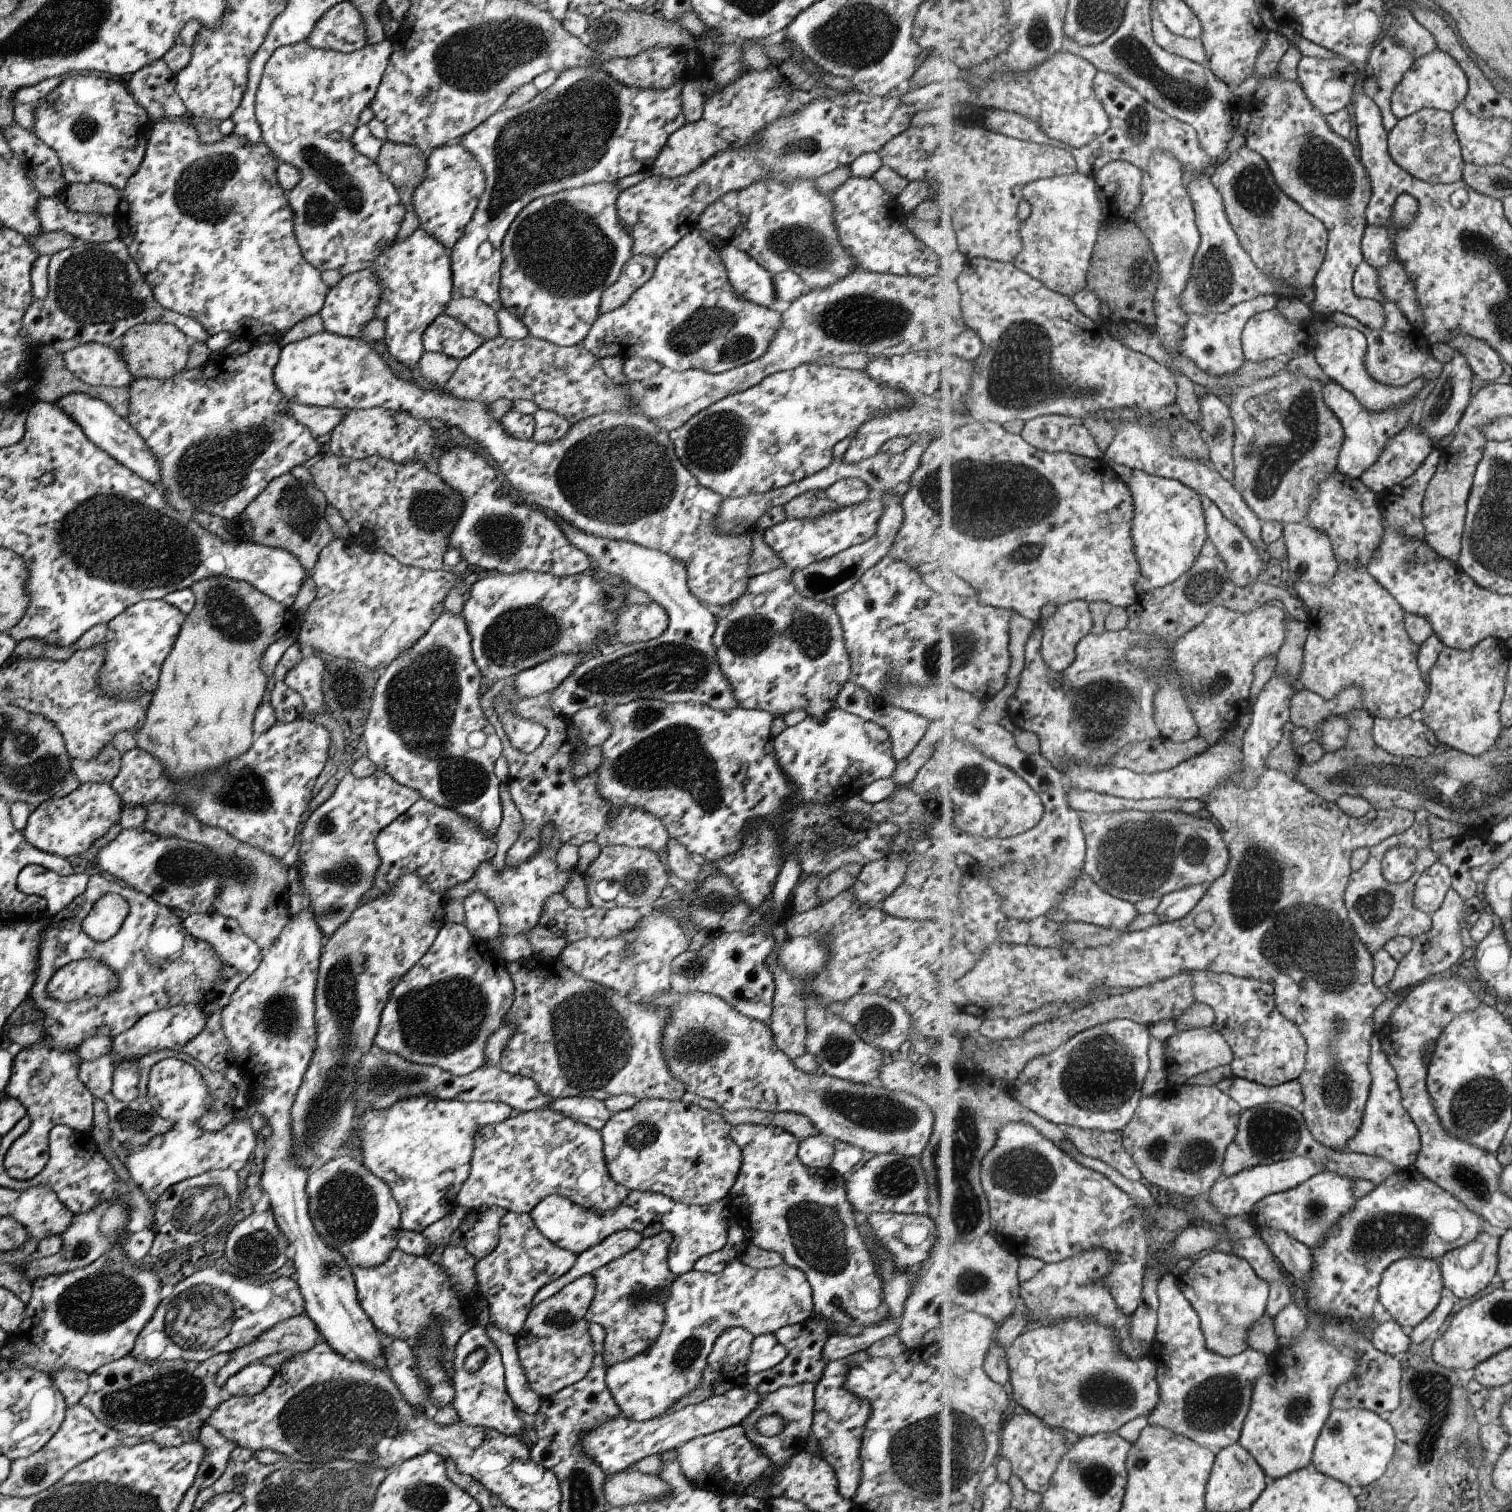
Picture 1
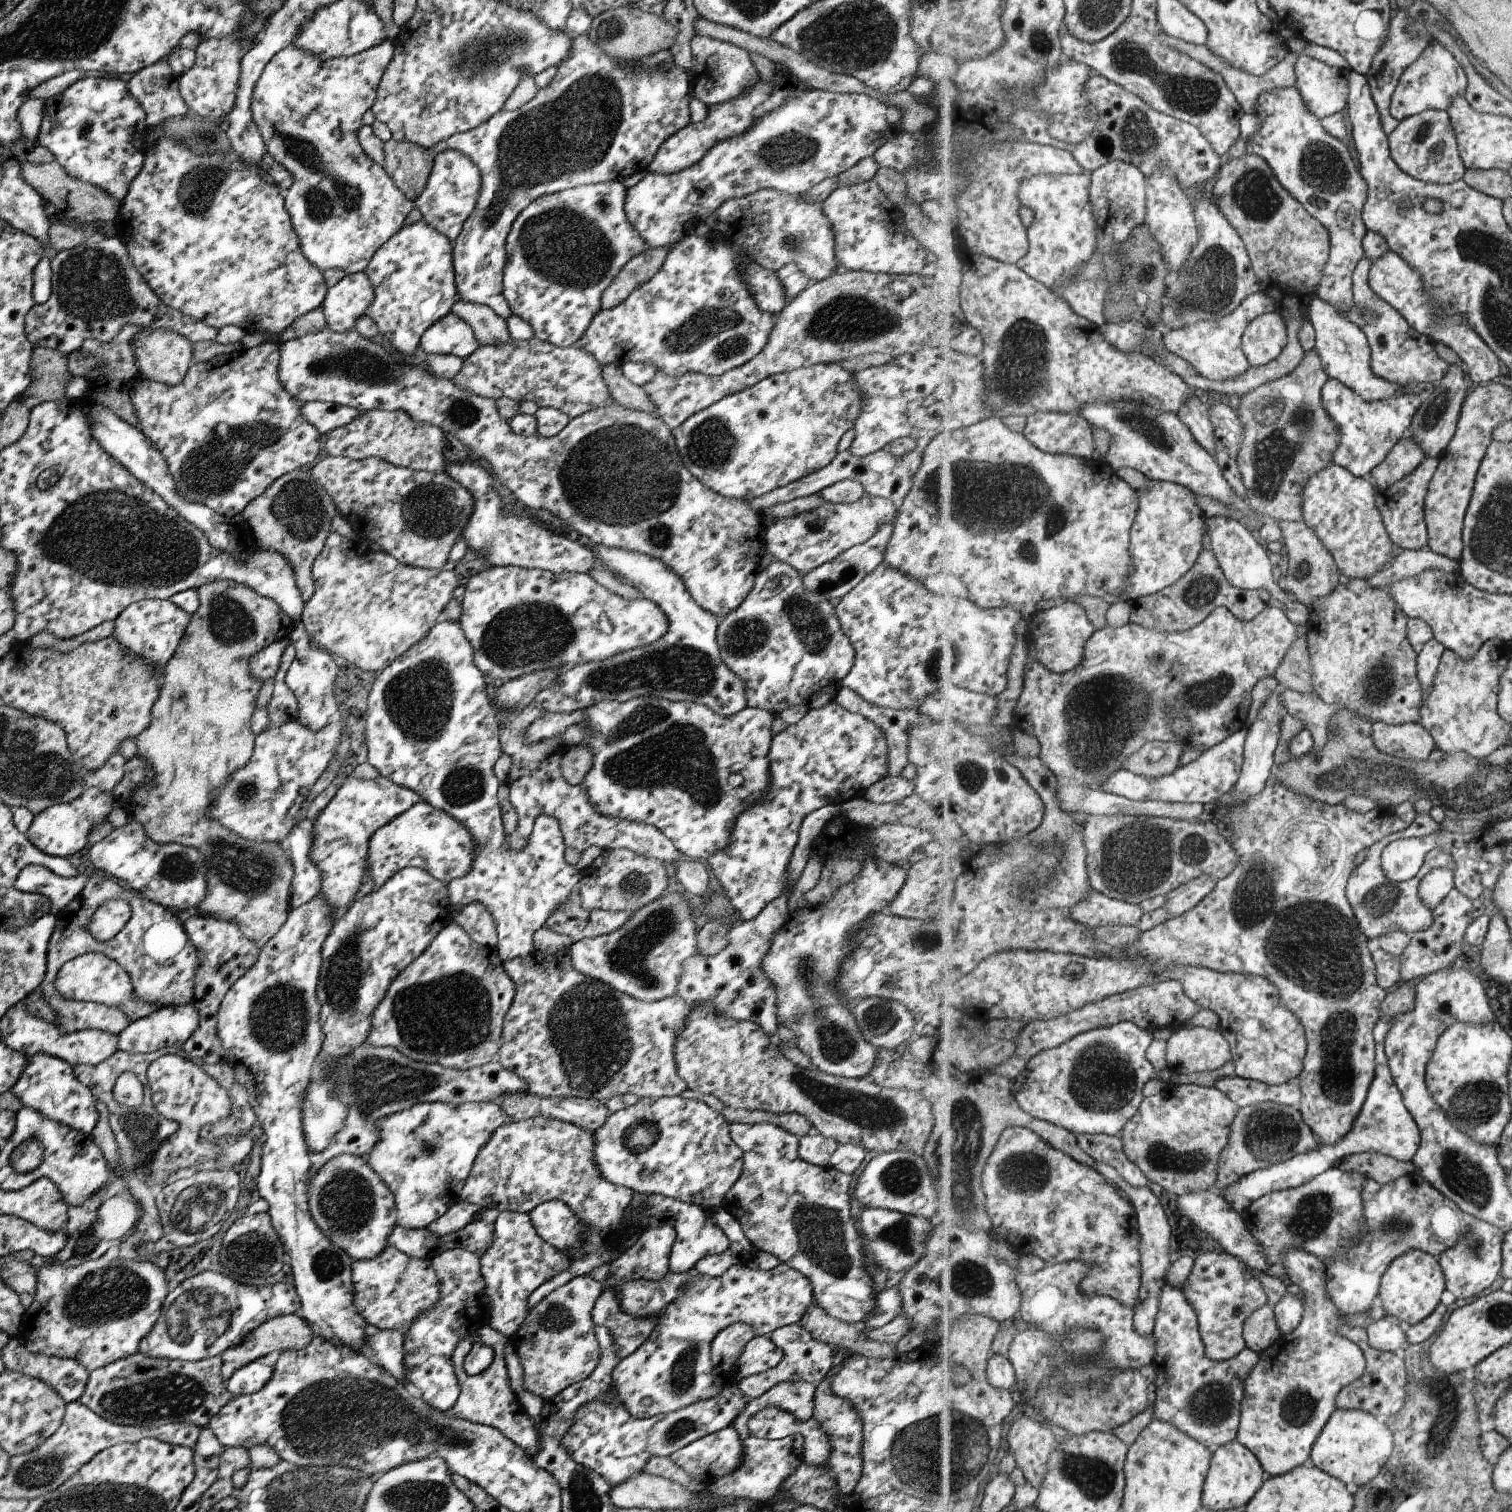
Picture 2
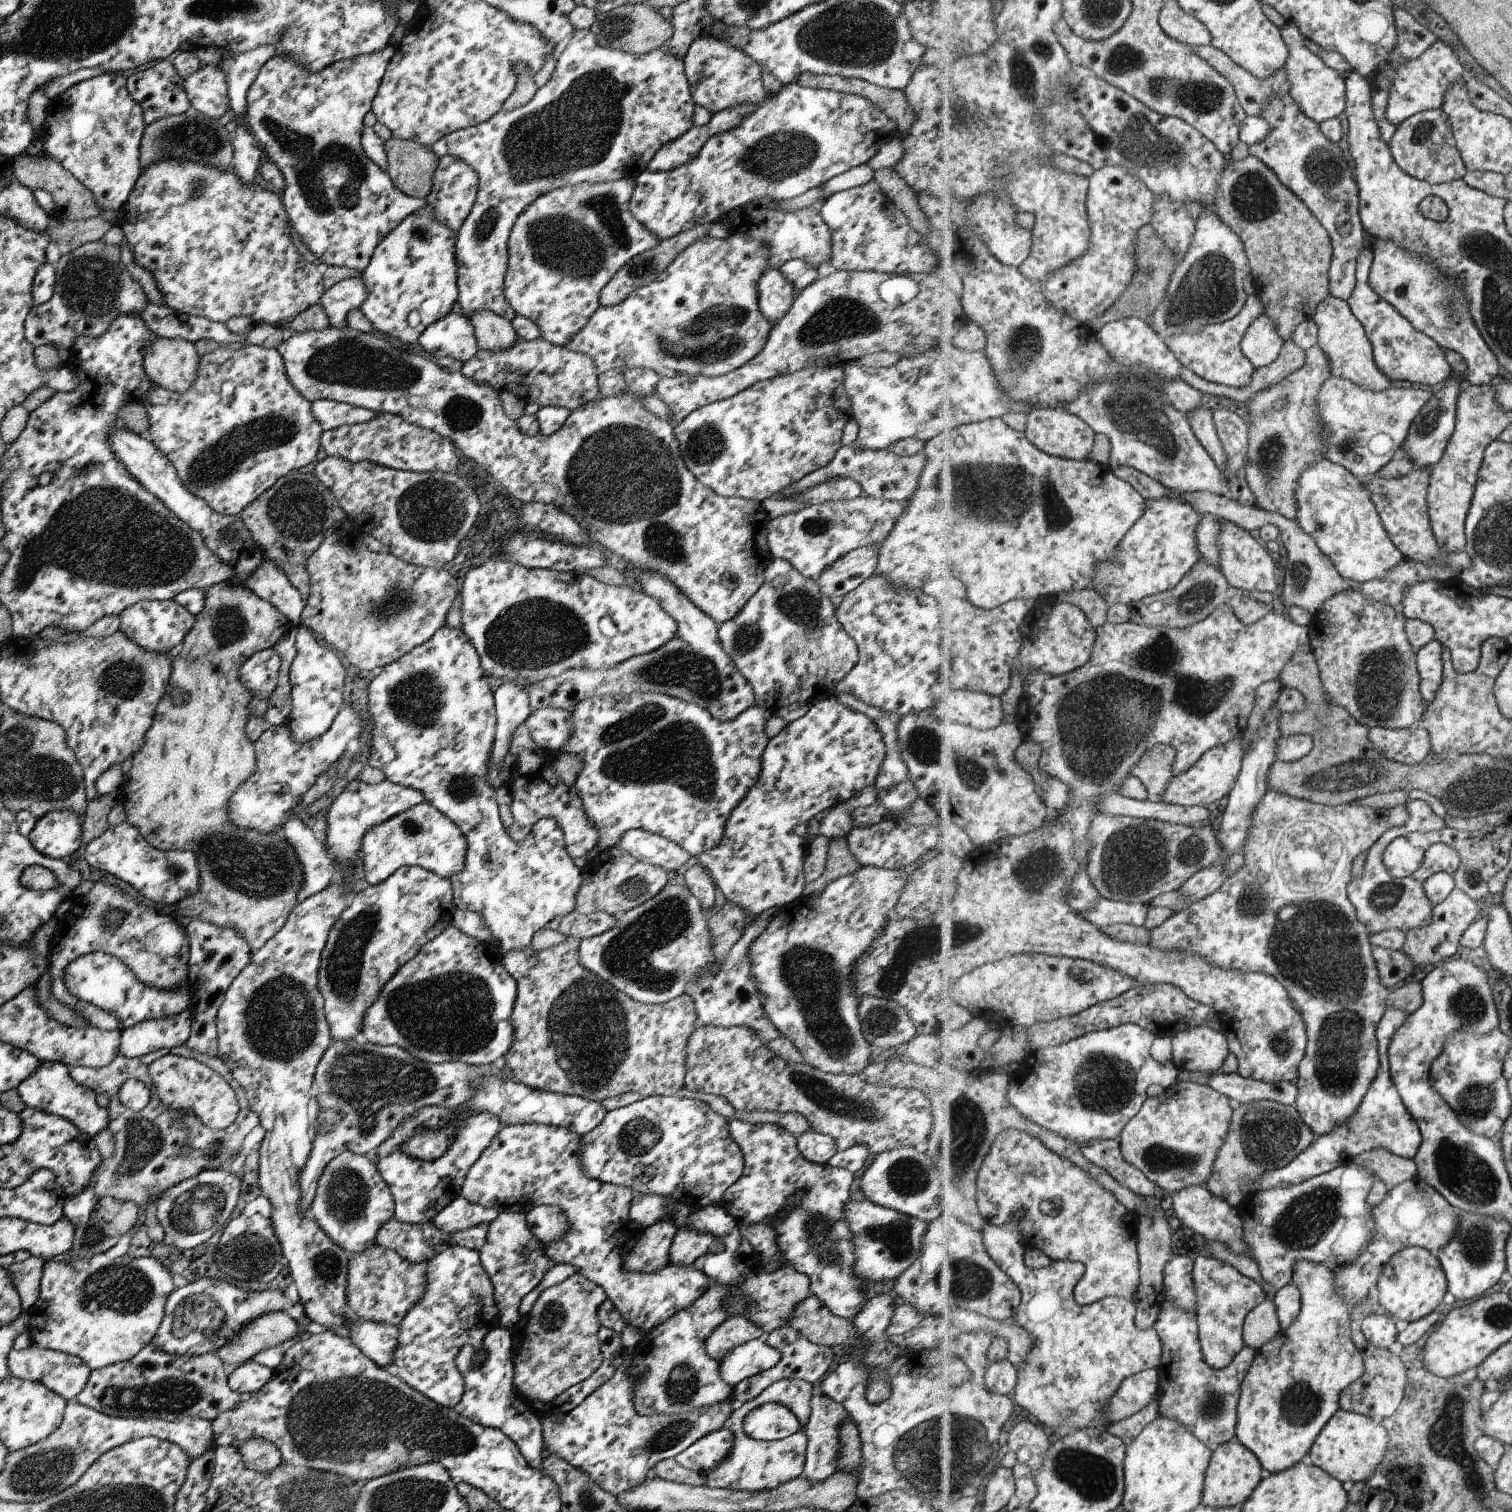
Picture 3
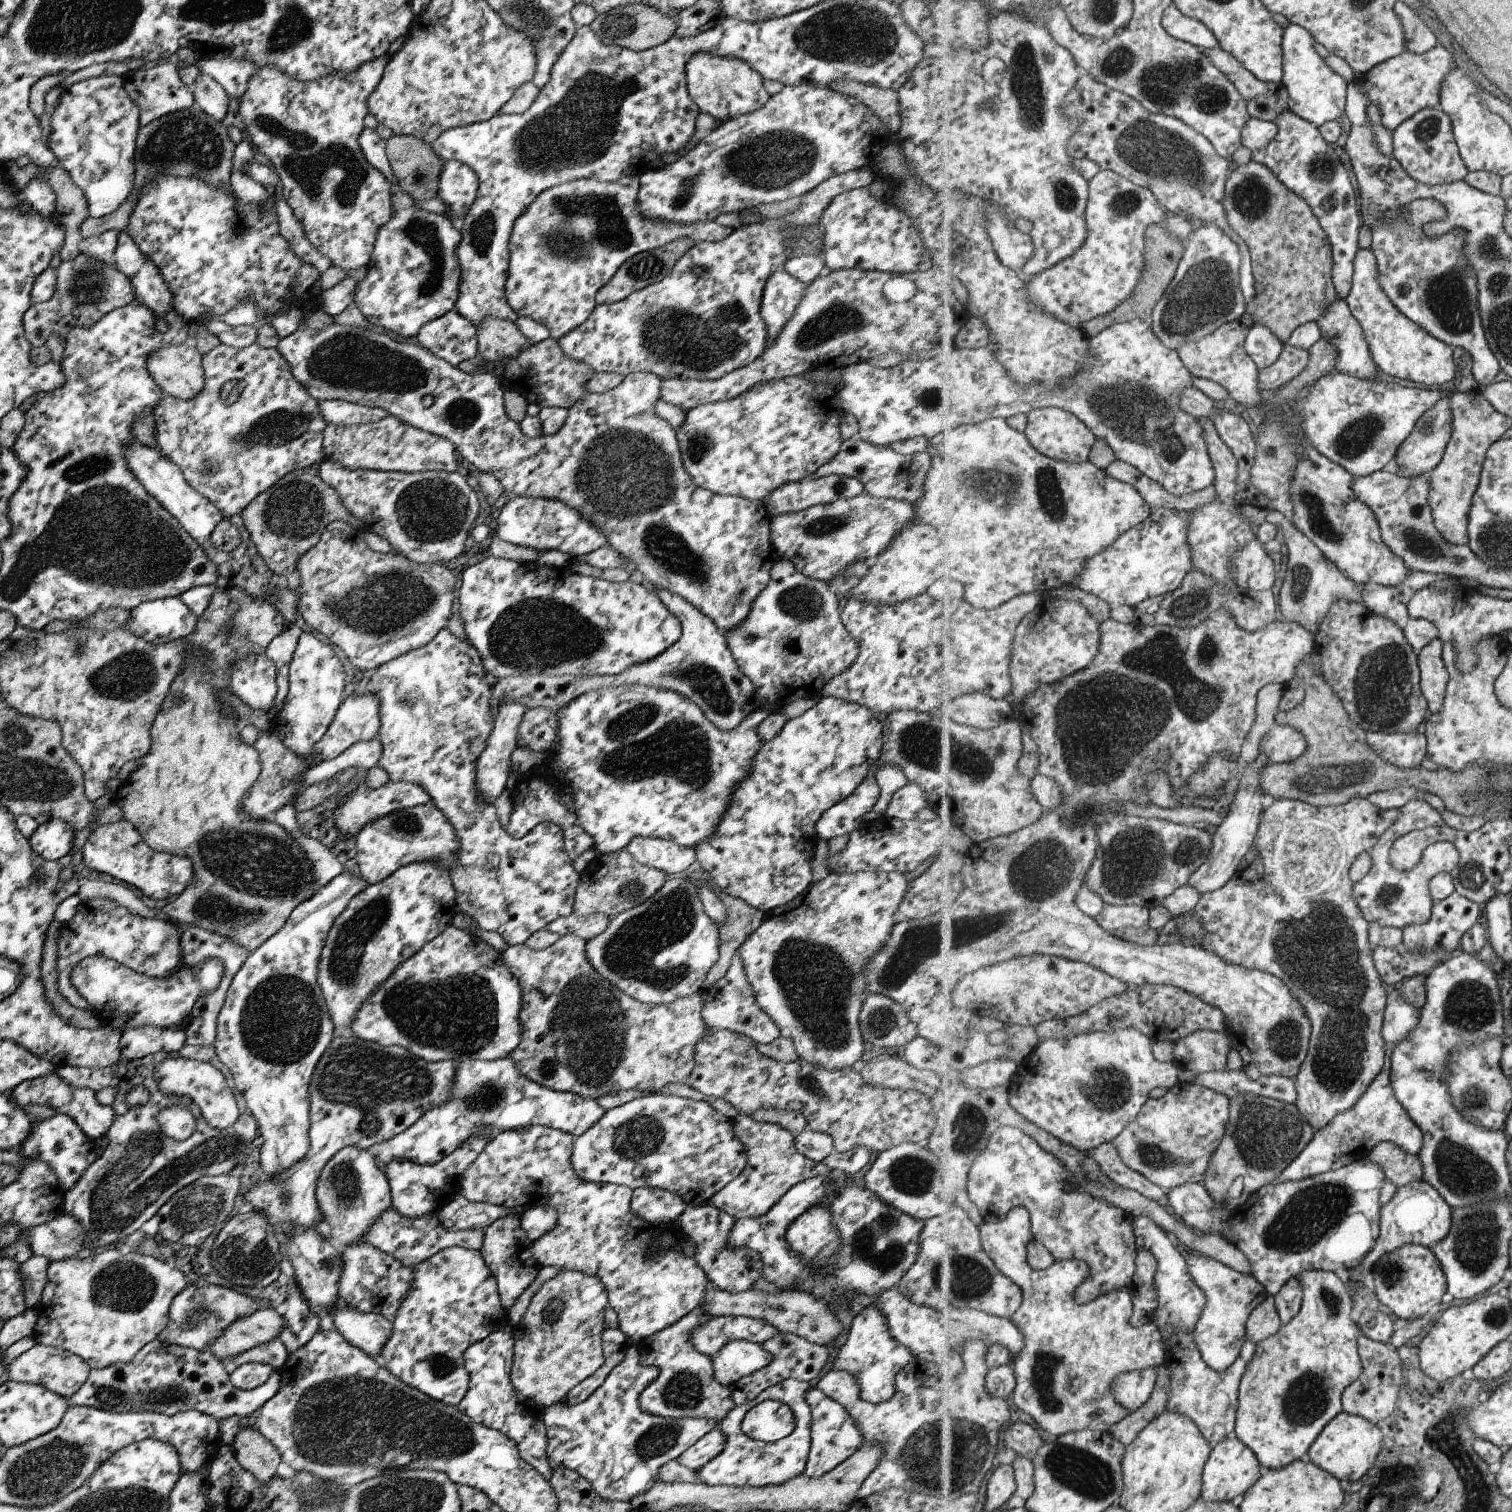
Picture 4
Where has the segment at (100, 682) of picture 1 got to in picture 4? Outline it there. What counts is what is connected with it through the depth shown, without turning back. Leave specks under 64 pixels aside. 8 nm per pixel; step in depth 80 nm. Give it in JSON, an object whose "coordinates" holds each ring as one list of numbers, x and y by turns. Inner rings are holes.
{"coordinates":[[179,597,140,602,130,609,123,624,132,635,152,645,185,640,195,625,196,616]]}

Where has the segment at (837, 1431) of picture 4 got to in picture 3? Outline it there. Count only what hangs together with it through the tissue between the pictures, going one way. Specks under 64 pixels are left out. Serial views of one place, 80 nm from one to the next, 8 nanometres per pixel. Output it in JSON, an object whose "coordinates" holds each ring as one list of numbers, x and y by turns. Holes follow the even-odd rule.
{"coordinates":[[816,1390,813,1391,810,1398,810,1415,805,1424,801,1425,801,1432,806,1436,806,1449,805,1449,805,1460,803,1465,803,1470,801,1476,807,1477,810,1481,822,1481,825,1477,828,1477,830,1474,833,1474,836,1470,836,1458,838,1457,838,1426,847,1418,846,1410,841,1406,841,1404,836,1403,834,1400,831,1400,828,1396,825,1396,823,1393]]}

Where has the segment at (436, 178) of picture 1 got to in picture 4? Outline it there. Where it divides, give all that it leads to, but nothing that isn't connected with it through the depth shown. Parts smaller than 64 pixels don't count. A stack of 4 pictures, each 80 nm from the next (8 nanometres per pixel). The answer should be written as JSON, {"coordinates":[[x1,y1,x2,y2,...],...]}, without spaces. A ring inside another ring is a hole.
{"coordinates":[[449,159,442,164,437,186,435,197,445,205,443,215,451,221,465,216,475,200,479,181,465,163]]}

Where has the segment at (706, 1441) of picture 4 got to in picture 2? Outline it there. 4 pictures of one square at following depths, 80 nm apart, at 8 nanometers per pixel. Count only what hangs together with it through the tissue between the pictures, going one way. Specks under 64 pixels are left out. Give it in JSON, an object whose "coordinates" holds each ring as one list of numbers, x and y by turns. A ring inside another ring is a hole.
{"coordinates":[[729,1425,721,1430,695,1439,693,1442,678,1448,668,1457,671,1462,674,1462,690,1477,697,1479,705,1486,709,1486,718,1478,731,1474,742,1463,743,1447,735,1427]]}

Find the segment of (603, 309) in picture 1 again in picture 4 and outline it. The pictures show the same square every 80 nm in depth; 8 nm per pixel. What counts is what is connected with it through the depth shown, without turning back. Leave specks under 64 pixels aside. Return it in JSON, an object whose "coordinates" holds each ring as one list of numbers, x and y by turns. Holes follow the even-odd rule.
{"coordinates":[[687,237,676,238,663,246,658,246,657,248,643,251,631,256,631,258,627,258,626,261,620,264,616,273,608,282,597,290,594,301,597,305,608,305,624,299,630,292,642,289,661,280,666,274,669,274,669,270,672,269,674,262,677,262,677,259,681,258,681,255,685,254,685,251,691,248,694,243,695,242]]}

